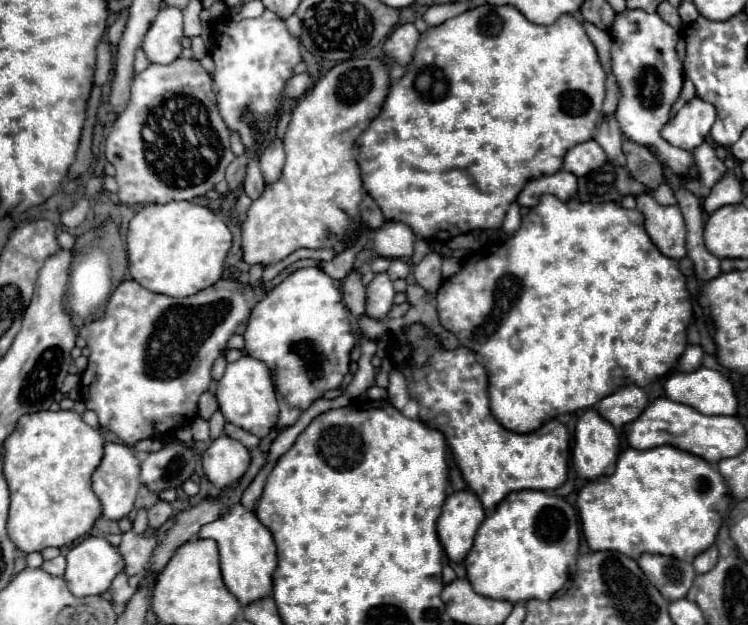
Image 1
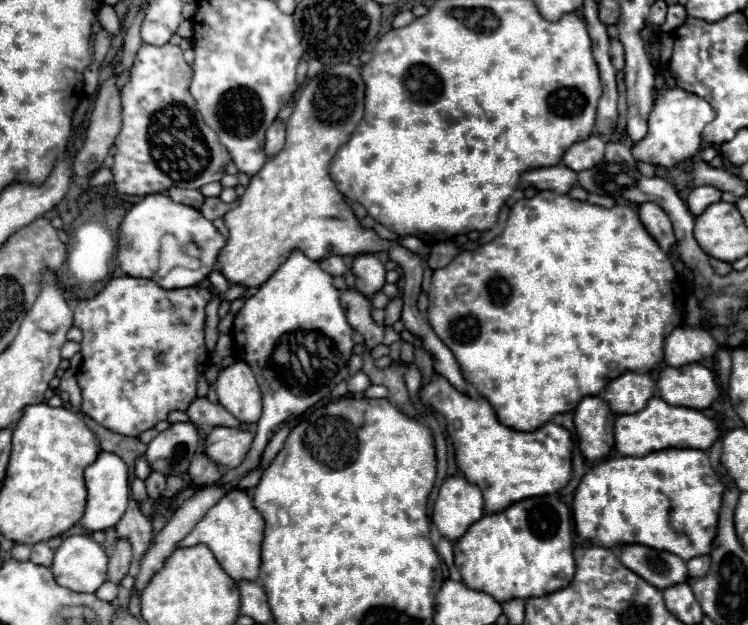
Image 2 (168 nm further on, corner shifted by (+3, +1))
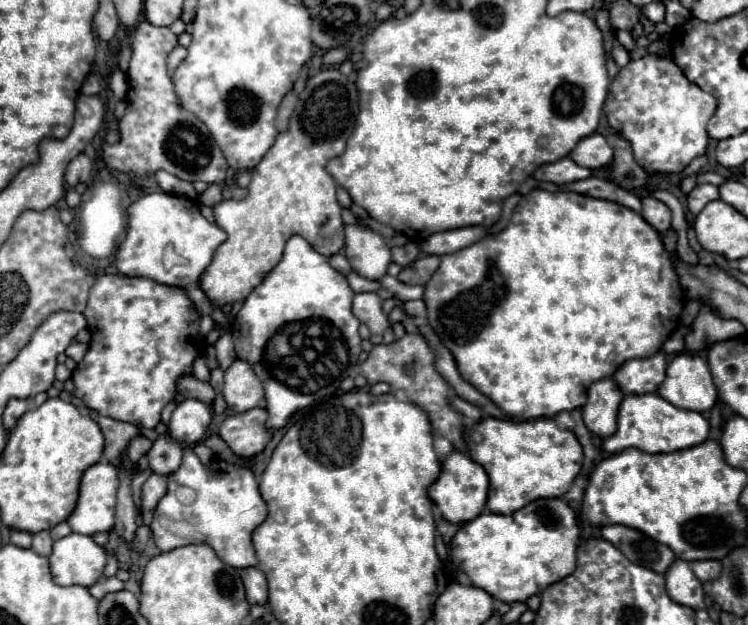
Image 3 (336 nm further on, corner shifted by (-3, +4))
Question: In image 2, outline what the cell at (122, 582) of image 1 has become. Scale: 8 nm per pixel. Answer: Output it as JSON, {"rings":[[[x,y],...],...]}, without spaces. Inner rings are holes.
{"rings":[[[119,540],[115,552],[109,556],[109,582],[121,584],[131,564],[131,544],[127,540]]]}

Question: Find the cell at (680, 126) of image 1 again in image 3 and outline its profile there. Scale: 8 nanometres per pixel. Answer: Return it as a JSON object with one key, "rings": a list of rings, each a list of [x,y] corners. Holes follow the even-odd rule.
{"rings":[[[647,53],[617,71],[603,109],[609,125],[631,143],[635,161],[647,173],[679,173],[695,157],[705,155],[709,143],[705,127],[715,105],[715,97],[691,83],[671,59]]]}

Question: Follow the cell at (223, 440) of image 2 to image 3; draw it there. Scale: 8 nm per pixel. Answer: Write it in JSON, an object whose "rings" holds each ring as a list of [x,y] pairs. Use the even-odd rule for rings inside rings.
{"rings":[[[255,407],[245,413],[229,415],[223,419],[219,435],[229,449],[239,457],[251,457],[265,449],[271,441],[271,431],[265,425],[267,409]]]}

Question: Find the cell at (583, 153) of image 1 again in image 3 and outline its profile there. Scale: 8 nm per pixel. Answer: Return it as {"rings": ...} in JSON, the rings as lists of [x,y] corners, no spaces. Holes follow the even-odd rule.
{"rings":[[[593,133],[589,137],[583,137],[577,147],[569,153],[569,157],[587,169],[601,169],[607,167],[613,161],[613,149],[607,145],[605,137],[599,133]]]}

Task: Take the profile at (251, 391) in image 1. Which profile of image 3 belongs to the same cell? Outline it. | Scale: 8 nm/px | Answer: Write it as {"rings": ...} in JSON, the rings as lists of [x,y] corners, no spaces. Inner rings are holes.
{"rings":[[[237,359],[225,371],[223,397],[235,413],[243,413],[247,409],[263,405],[263,397],[265,397],[263,385],[261,385],[259,377],[255,377],[255,373],[247,361]]]}

